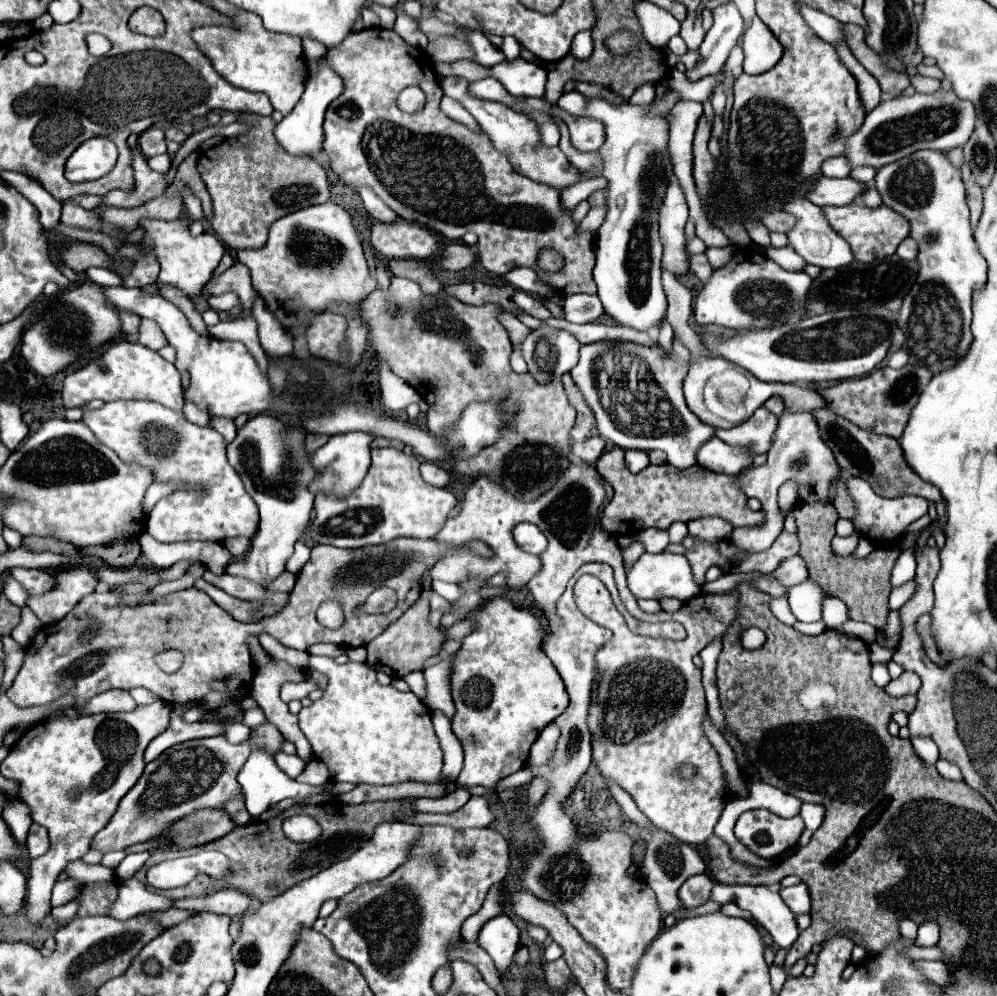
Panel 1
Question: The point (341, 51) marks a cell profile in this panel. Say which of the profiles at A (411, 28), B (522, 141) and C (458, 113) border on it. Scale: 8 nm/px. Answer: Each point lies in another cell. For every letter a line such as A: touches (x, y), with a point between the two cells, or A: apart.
A: touches (406, 41)
B: touches (512, 164)
C: touches (455, 119)

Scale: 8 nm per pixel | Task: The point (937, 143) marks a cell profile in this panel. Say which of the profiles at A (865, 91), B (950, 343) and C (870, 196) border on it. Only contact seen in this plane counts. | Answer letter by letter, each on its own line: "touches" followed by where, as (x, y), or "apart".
A: touches (875, 107)
B: touches (913, 153)
C: apart

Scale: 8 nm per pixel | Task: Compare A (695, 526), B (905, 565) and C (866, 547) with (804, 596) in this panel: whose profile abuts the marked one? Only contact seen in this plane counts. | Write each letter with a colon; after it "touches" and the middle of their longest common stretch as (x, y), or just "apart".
A: apart
B: apart
C: apart

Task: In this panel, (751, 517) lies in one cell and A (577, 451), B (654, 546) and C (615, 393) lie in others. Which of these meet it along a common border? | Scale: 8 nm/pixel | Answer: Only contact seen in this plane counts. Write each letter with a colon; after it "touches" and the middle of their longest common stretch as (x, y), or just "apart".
A: touches (601, 455)
B: touches (650, 527)
C: touches (678, 468)

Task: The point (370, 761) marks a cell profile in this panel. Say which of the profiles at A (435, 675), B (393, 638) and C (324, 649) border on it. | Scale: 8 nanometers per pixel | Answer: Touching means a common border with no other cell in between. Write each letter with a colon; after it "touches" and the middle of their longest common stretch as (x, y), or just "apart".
A: touches (426, 706)
B: touches (370, 667)
C: touches (323, 655)

